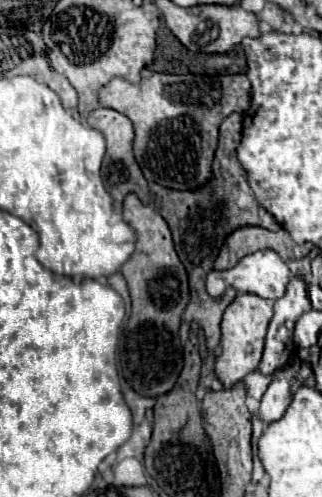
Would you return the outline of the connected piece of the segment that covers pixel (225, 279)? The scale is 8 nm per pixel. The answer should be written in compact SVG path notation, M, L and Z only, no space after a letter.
M267 249L267 251L257 251L253 255L245 255L235 267L231 269L225 269L225 271L209 271L207 275L207 293L211 297L221 297L223 291L227 287L233 287L237 289L237 293L253 293L253 295L259 295L263 299L279 299L285 289L287 289L287 283L289 283L289 277L291 277L291 271L287 267L287 263L273 251L273 249Z

